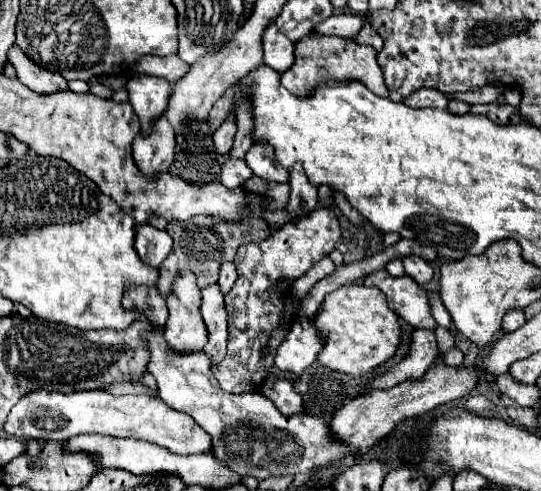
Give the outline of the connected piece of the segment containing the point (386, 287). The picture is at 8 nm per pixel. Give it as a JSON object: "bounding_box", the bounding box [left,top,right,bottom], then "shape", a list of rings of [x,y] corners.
{"bounding_box":[363,270,437,330],"shape":[[[377,270],[375,274],[369,274],[363,280],[365,286],[377,286],[393,312],[397,312],[405,322],[409,322],[413,328],[427,328],[435,330],[437,322],[431,314],[431,302],[429,302],[429,290],[417,286],[413,278],[401,276],[395,278],[387,270]]]}

